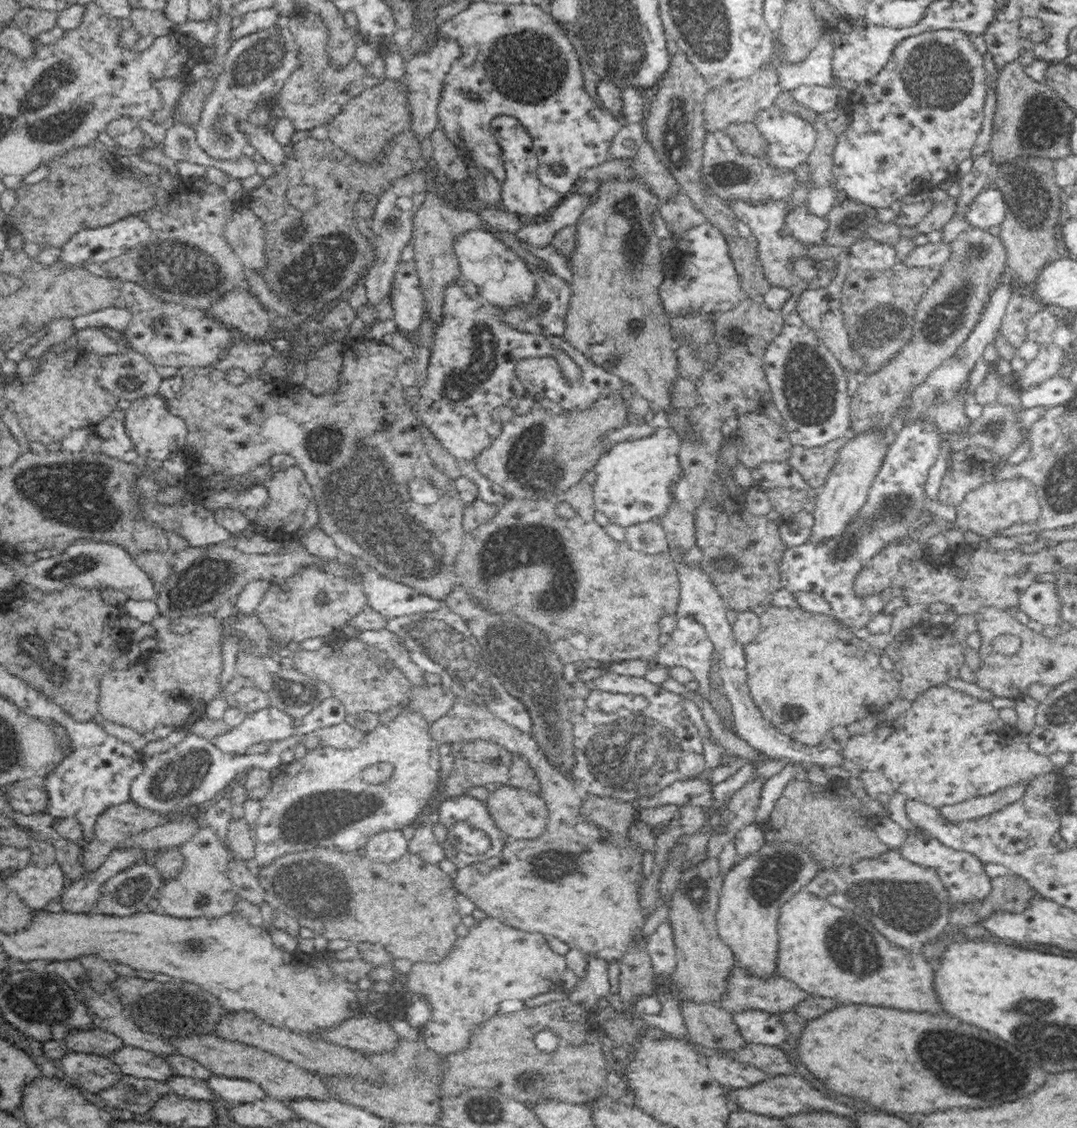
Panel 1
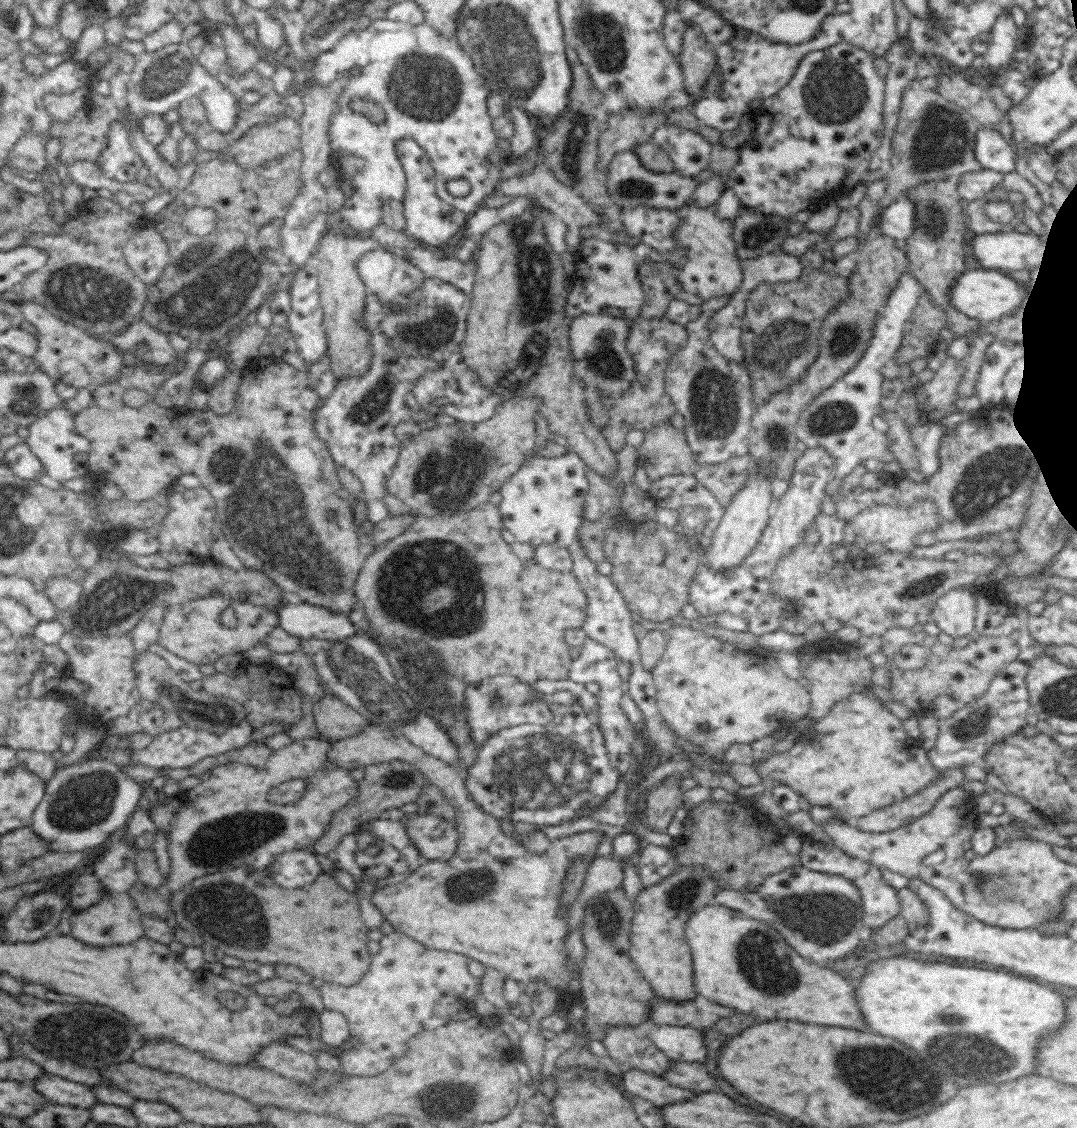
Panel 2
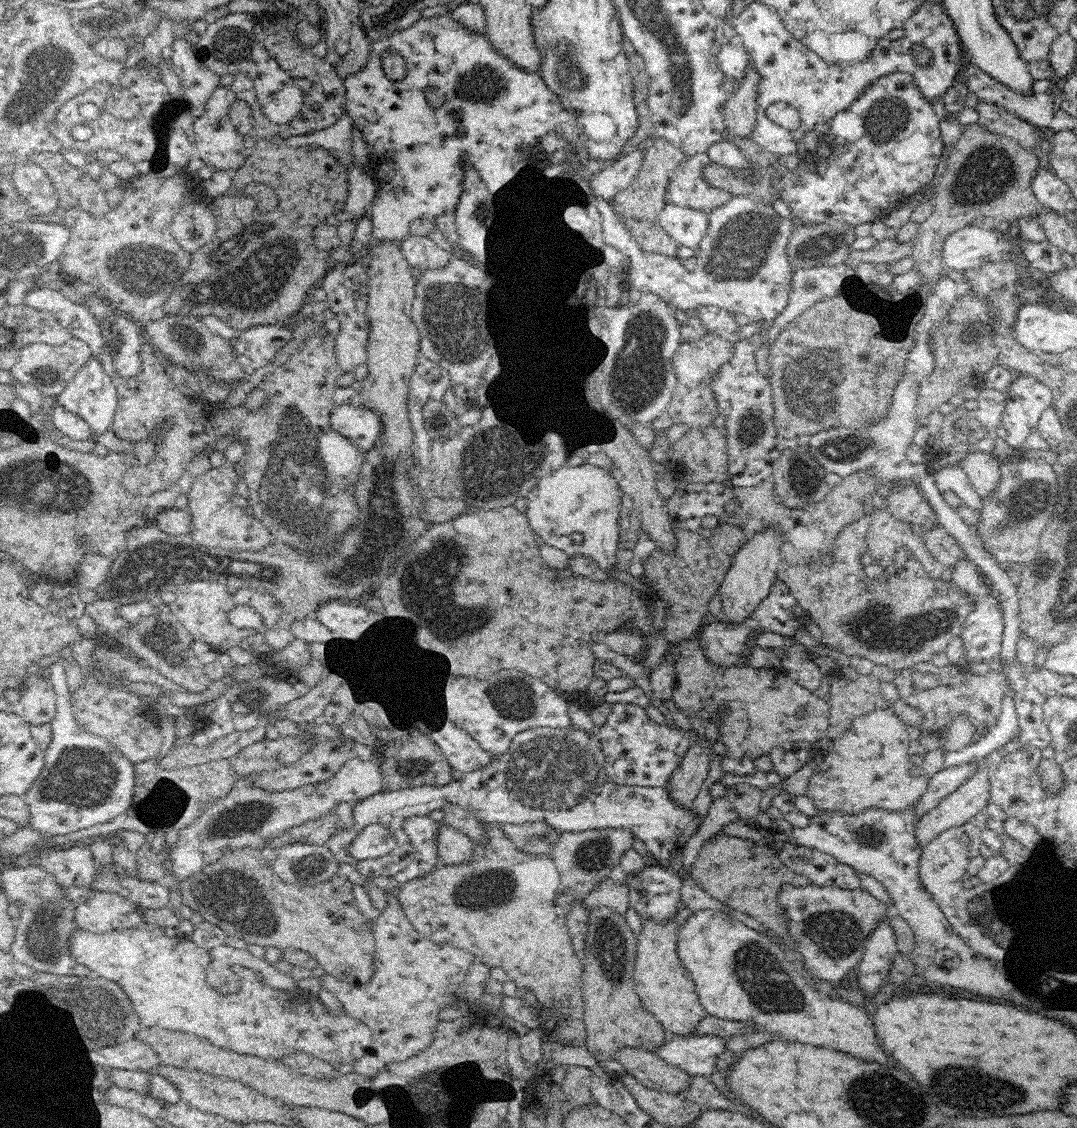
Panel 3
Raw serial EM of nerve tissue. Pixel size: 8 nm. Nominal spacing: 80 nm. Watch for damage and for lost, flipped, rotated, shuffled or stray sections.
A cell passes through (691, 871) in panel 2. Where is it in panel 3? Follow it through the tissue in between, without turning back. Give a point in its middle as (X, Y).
(667, 992)

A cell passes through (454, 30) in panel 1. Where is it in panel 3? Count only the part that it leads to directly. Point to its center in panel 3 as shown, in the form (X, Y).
(420, 155)

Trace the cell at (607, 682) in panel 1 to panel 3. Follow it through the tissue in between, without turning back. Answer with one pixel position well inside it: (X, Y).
(557, 777)

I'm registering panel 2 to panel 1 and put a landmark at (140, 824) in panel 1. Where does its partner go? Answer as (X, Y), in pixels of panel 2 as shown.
(49, 848)

